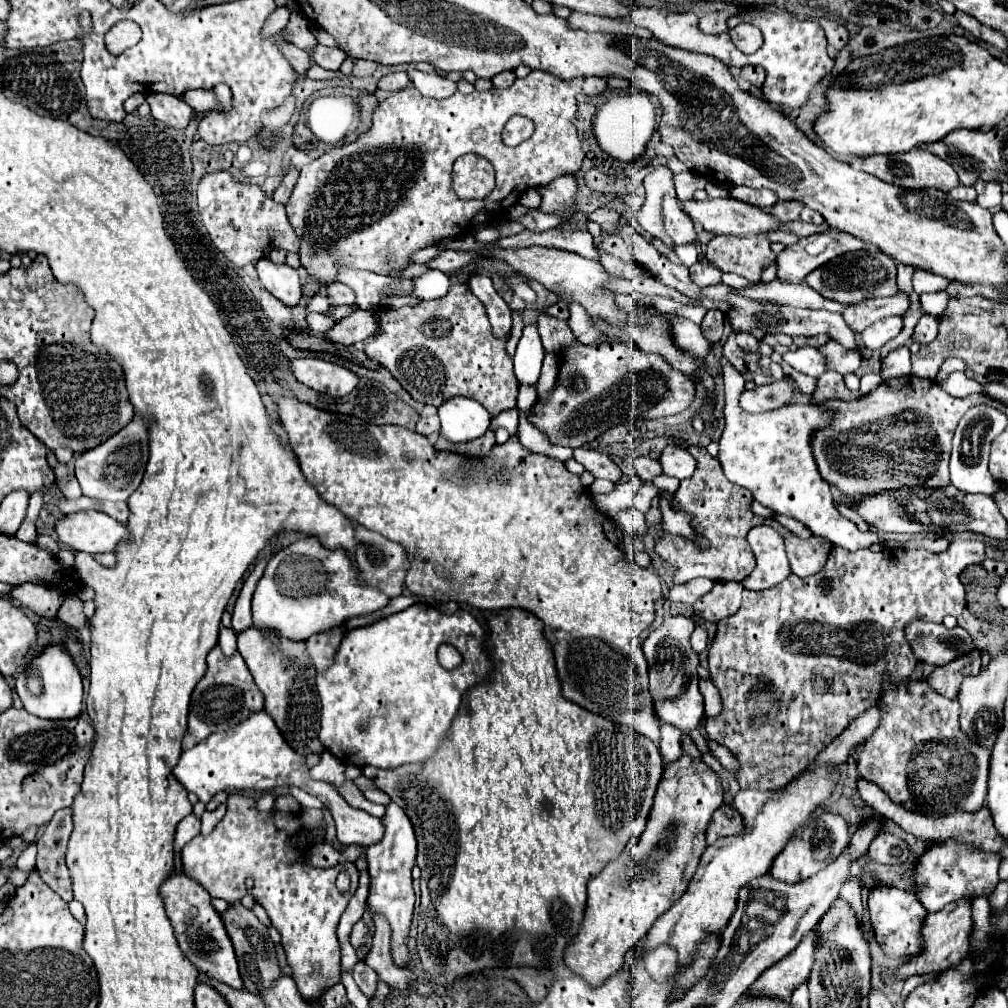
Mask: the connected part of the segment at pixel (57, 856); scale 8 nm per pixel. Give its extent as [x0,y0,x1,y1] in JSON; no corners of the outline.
[37,809,73,901]

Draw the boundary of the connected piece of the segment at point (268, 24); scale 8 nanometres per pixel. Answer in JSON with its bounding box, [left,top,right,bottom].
[263,7,289,37]

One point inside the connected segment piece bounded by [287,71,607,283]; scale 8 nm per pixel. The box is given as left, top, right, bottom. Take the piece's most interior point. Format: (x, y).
(370, 204)

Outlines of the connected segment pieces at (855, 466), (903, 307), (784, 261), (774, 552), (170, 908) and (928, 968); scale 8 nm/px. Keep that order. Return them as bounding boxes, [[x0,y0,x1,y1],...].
[[813,375,971,497],[841,293,909,333],[777,229,865,283],[743,525,791,591],[159,869,243,989],[895,899,973,979]]

